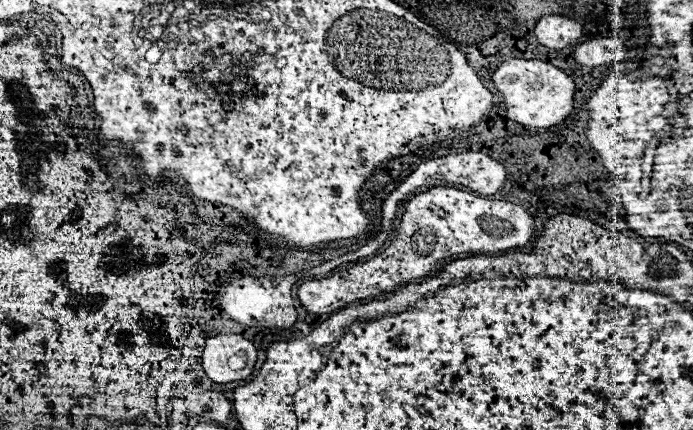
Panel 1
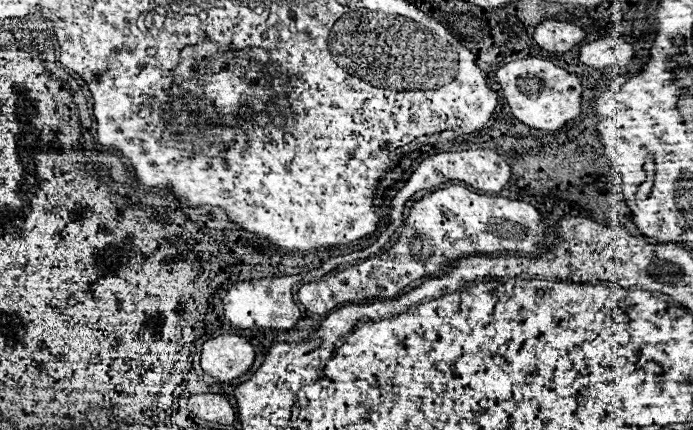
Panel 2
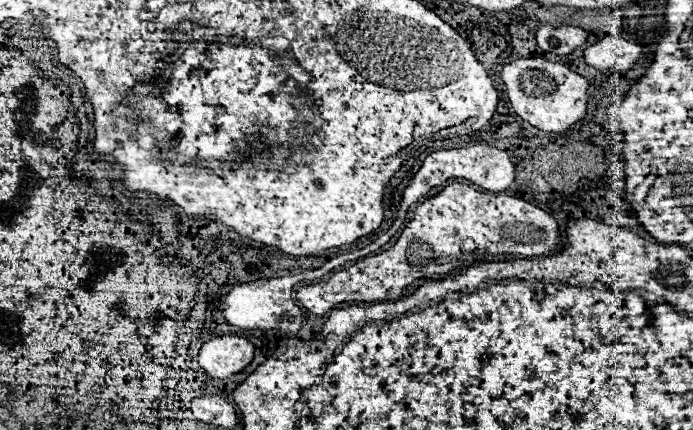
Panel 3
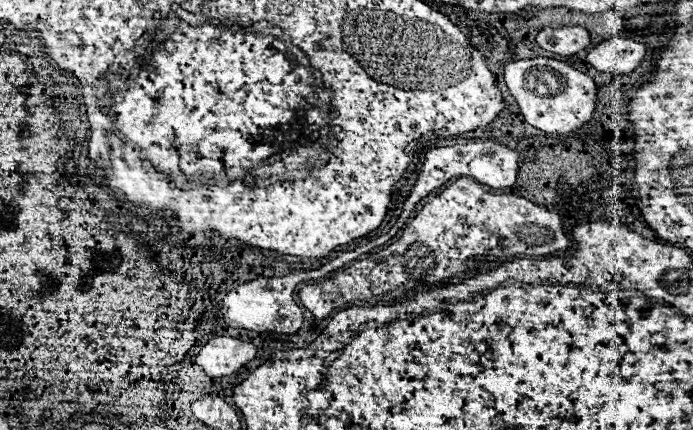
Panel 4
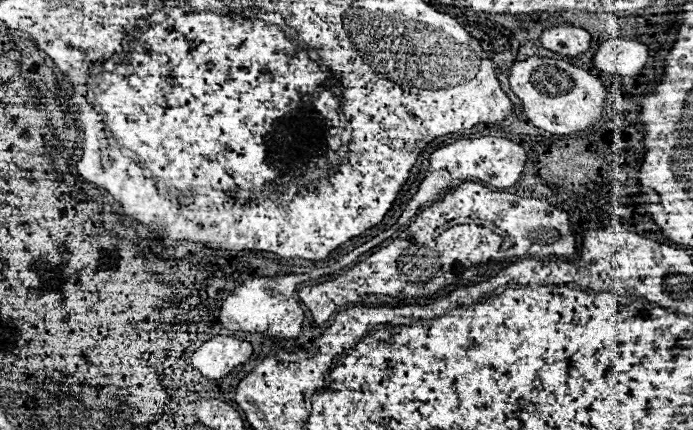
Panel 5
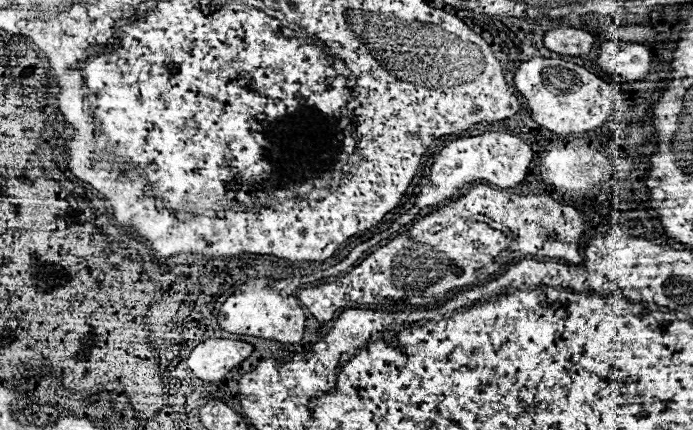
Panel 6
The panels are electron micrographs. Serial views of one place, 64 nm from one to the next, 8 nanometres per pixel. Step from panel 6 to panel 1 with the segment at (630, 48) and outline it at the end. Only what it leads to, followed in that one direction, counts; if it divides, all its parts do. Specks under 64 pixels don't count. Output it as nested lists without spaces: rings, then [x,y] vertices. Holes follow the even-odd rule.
[[[594,38],[586,40],[572,50],[572,58],[580,66],[604,66],[626,56],[626,46],[620,38]]]

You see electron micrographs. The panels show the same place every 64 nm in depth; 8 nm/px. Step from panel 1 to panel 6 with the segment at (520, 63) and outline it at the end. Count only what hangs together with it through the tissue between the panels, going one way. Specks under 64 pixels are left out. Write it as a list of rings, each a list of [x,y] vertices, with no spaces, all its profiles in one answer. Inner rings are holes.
[[[532,58],[514,72],[514,88],[526,98],[532,120],[554,134],[588,132],[610,120],[614,100],[620,100],[620,88],[600,80],[596,74],[558,58]]]

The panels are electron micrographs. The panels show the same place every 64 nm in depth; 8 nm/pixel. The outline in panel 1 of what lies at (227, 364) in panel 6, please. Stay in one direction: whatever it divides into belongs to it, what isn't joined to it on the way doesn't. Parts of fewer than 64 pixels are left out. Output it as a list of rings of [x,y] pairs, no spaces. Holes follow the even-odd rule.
[[[220,334],[206,342],[202,354],[202,368],[212,382],[224,384],[234,380],[244,380],[252,374],[256,364],[256,348],[250,340],[240,334]],[[232,356],[242,356],[248,360],[246,368],[232,370],[228,366]]]

